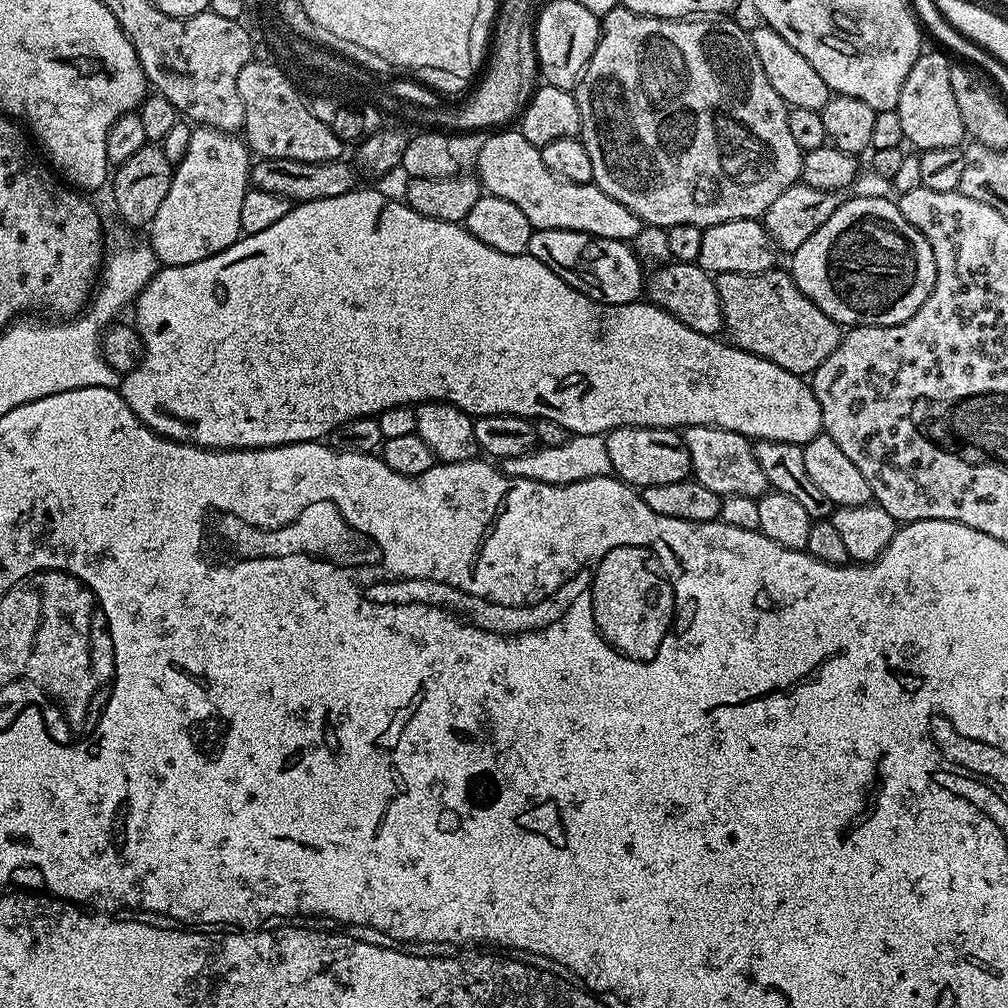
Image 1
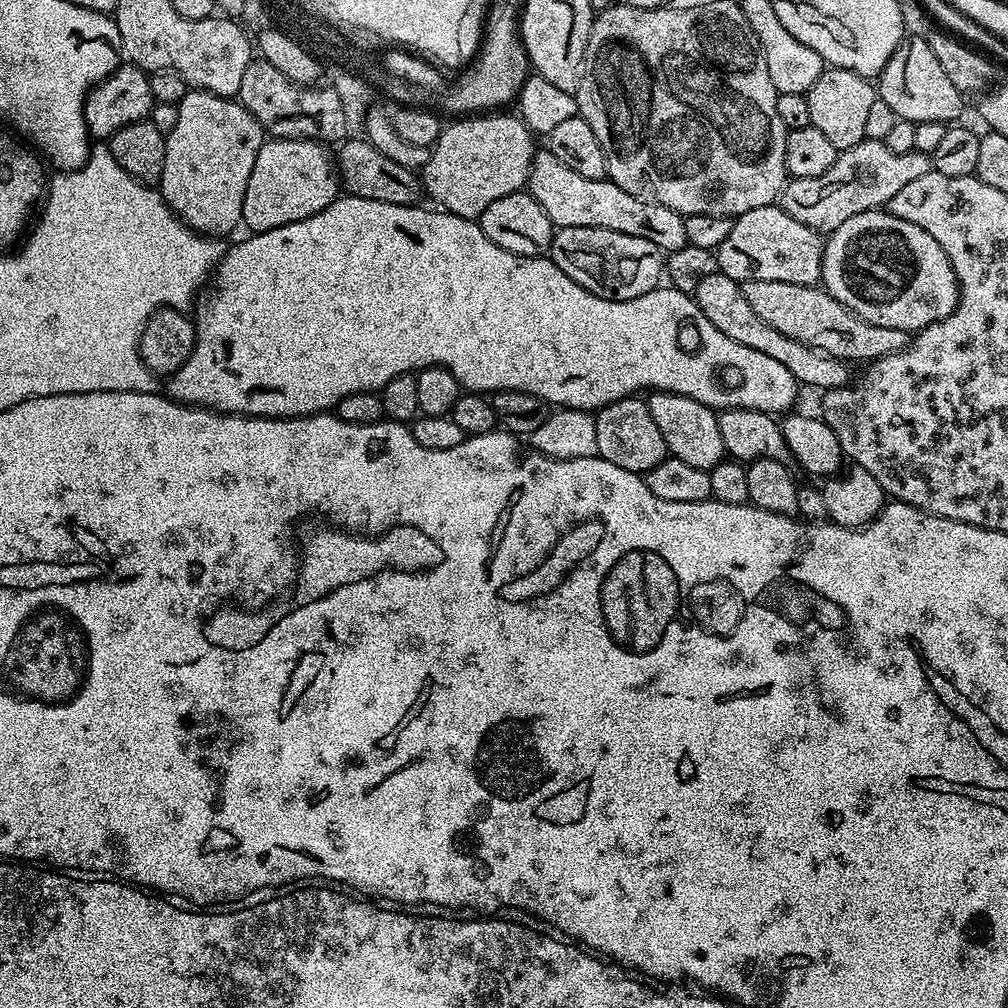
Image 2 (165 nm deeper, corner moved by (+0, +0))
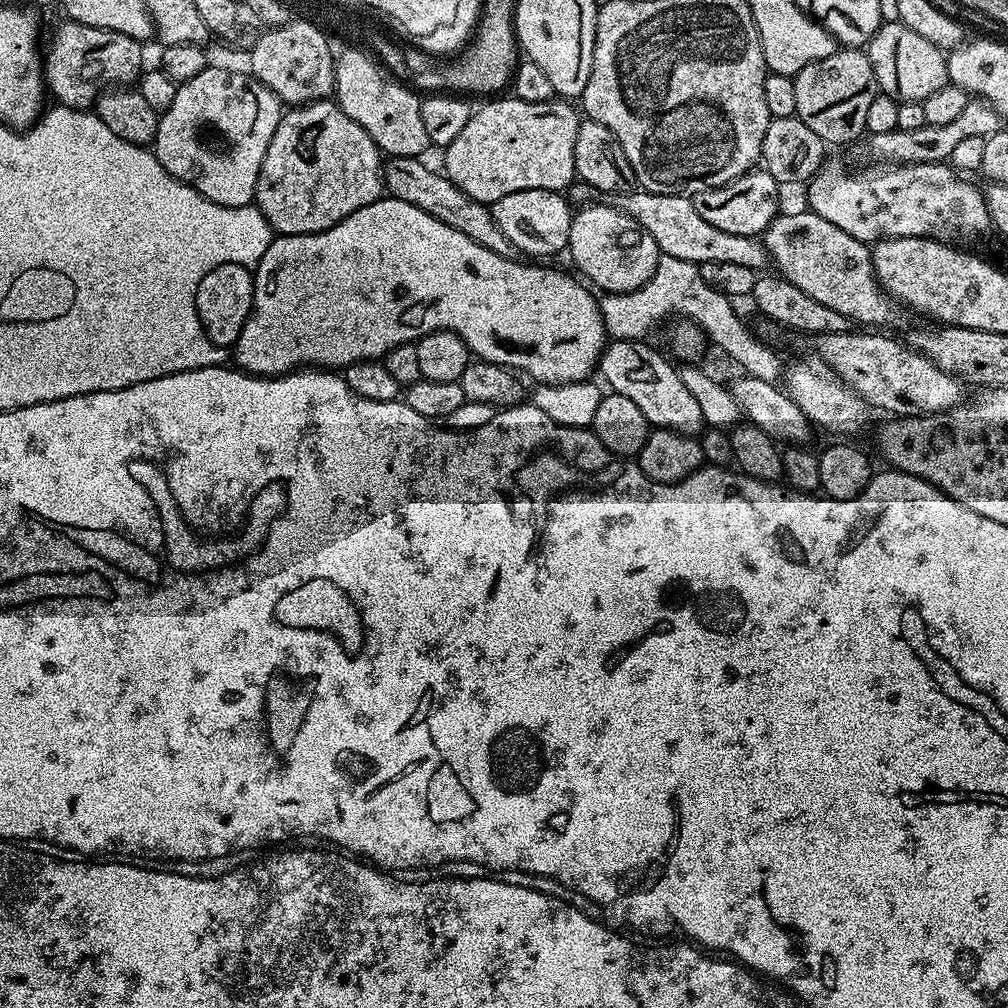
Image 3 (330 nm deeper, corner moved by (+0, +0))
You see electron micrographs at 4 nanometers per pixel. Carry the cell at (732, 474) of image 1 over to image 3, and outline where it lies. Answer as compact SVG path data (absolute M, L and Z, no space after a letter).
M612 340L600 353L598 372L599 375L604 375L605 382L609 384L607 387L611 391L630 398L630 402L634 402L634 406L638 406L638 410L646 414L652 428L669 428L687 436L696 436L705 427L702 409L698 407L698 401L692 397L690 390L686 390L686 385L680 377L680 368L669 360L662 353L655 352L644 340Z

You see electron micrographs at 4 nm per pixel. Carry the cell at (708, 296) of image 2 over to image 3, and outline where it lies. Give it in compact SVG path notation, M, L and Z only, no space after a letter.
M876 330L856 331L860 332L825 332L817 339L820 341L816 348L824 355L823 363L836 372L843 384L853 388L865 405L885 408L888 414L899 418L946 412L965 399L965 385L959 376L951 376L934 366L930 358L915 352L903 339L891 340L888 336L879 336Z

